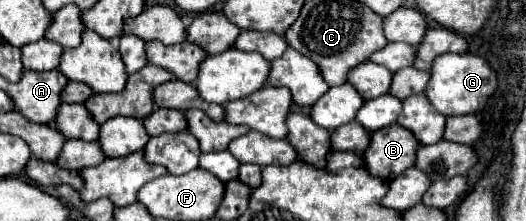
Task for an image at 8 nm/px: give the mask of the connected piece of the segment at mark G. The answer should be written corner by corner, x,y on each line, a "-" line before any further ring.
448,53
436,57
432,67
432,77
426,87
426,95
436,111
450,117
450,115
466,115
482,111
488,99
494,95
496,87
498,87
498,75
484,57
472,53
462,53
462,55

